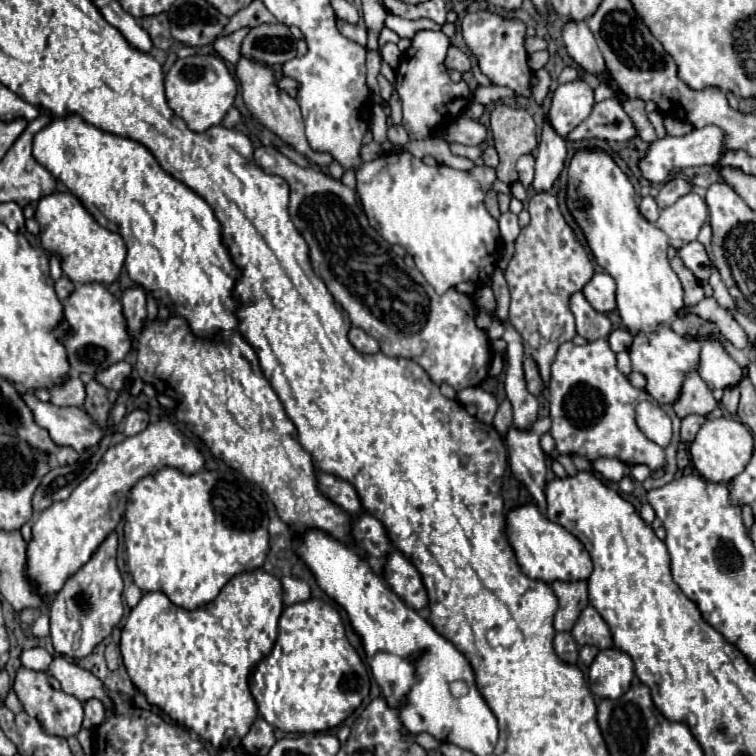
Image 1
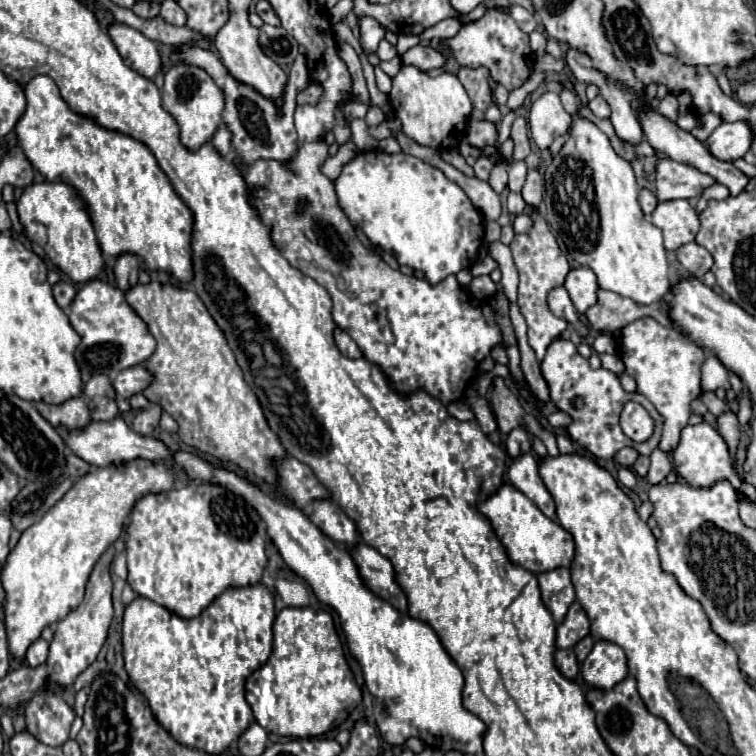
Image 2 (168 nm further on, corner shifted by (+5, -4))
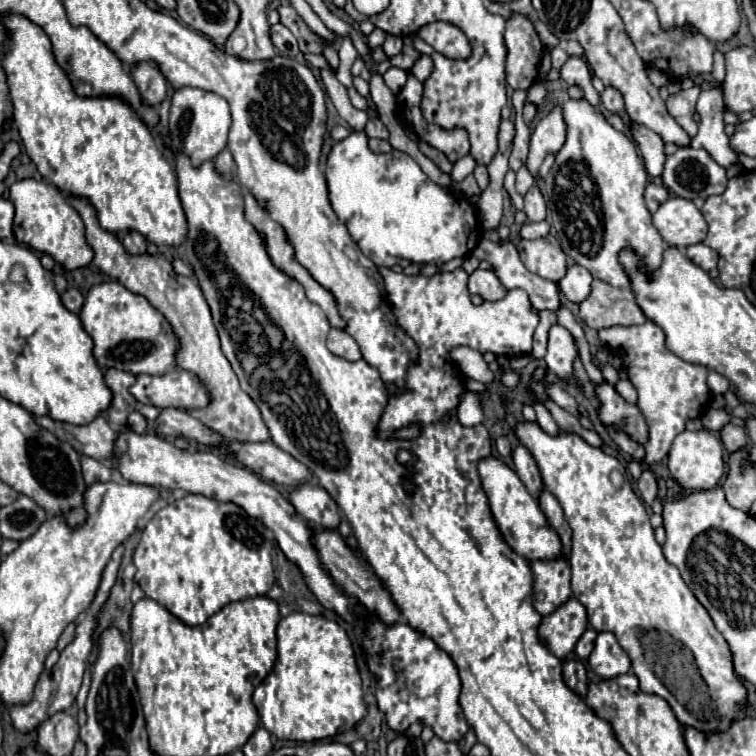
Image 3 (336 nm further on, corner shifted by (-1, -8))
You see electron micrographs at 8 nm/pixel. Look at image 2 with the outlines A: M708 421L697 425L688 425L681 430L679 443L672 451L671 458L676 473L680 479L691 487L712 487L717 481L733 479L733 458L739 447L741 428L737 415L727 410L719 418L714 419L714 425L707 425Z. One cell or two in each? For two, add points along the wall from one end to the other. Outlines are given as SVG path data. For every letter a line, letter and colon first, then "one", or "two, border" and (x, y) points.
A: two, border (714, 424), (716, 431), (726, 444), (728, 453), (732, 458)

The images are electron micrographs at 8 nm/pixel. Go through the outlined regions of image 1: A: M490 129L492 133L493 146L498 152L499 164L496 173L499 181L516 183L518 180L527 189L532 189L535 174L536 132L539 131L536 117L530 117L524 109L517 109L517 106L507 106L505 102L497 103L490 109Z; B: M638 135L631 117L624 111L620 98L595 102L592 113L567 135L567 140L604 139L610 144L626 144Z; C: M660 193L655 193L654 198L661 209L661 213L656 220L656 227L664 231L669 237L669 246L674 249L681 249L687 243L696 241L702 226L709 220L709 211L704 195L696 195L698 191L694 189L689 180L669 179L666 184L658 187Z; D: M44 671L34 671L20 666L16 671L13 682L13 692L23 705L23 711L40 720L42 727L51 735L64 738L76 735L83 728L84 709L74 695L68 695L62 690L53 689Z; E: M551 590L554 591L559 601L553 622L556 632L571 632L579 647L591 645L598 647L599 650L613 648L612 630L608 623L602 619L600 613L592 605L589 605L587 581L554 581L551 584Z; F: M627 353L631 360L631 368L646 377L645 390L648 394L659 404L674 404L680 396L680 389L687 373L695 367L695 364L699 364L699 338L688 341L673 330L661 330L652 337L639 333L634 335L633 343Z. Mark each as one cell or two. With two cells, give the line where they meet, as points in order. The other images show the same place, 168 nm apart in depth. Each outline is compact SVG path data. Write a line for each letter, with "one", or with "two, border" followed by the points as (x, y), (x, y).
A: two, border (533, 153), (523, 154), (516, 161), (519, 179)
B: one
C: two, border (694, 189), (680, 196), (672, 204), (661, 210)
D: one
E: two, border (588, 603), (577, 617), (571, 632)
F: one

